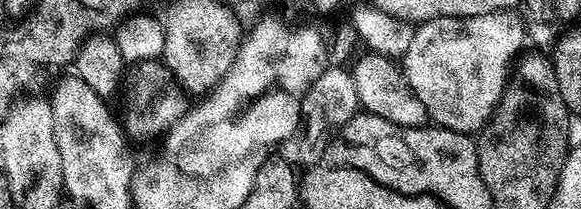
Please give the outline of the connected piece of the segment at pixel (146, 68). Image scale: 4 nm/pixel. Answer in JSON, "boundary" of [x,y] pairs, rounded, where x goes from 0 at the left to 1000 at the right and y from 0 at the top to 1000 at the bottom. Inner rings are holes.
{"boundary":[[[255,282],[232,301],[215,344],[213,435],[217,416],[217,536],[207,550],[213,627],[225,670],[265,665],[284,651],[286,632],[320,545],[322,440],[305,364],[279,282]]]}

